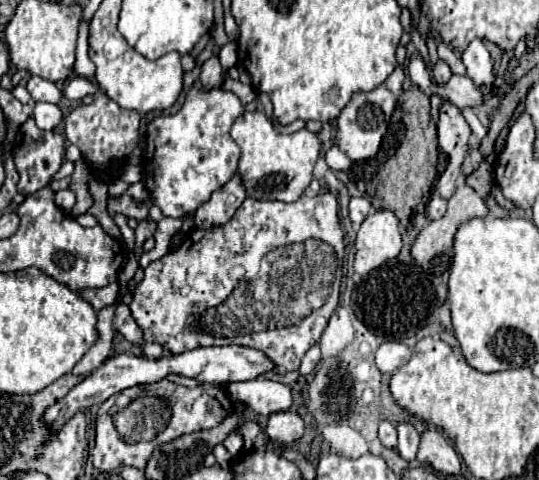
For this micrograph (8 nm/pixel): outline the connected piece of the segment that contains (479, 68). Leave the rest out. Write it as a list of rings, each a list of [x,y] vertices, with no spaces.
[[[473,39],[461,55],[463,65],[467,67],[467,77],[479,87],[491,87],[495,81],[495,67],[487,47],[481,39]]]

